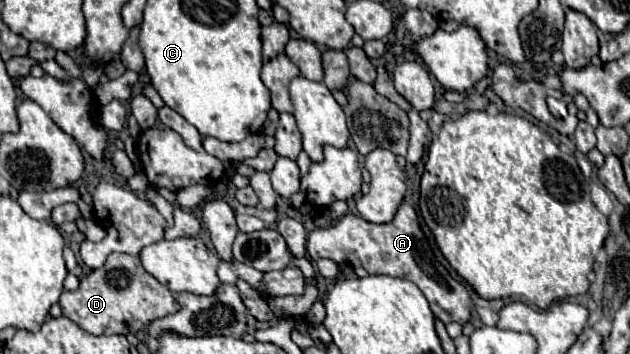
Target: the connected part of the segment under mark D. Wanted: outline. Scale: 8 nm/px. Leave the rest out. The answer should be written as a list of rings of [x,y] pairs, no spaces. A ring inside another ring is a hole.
[[[110,254],[104,268],[92,270],[80,278],[80,286],[74,292],[62,292],[60,296],[62,314],[74,320],[82,330],[90,334],[136,334],[144,330],[148,322],[164,318],[180,310],[174,294],[148,274],[138,256]]]

